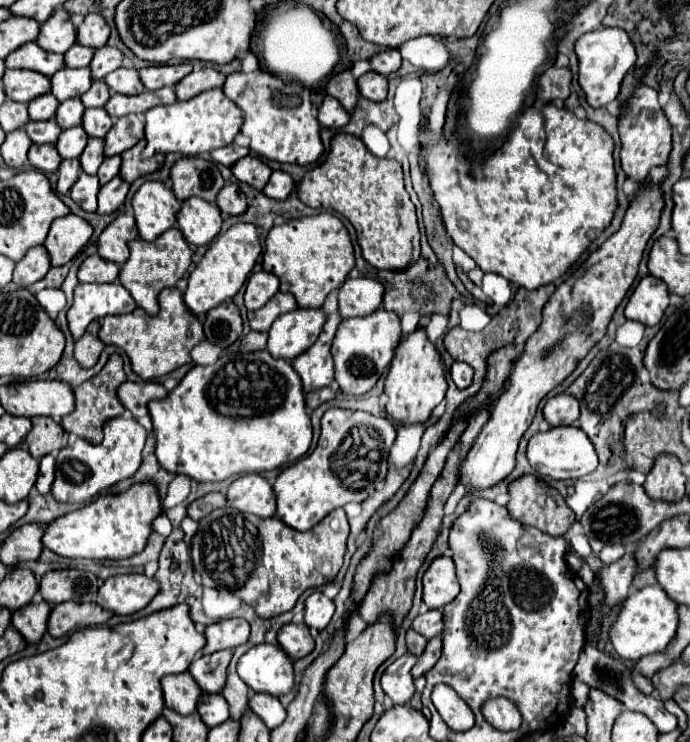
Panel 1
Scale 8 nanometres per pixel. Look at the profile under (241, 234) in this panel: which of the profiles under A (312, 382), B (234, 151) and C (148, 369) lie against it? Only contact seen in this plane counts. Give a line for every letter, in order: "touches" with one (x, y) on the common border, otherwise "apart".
A: apart
B: apart
C: touches (188, 309)

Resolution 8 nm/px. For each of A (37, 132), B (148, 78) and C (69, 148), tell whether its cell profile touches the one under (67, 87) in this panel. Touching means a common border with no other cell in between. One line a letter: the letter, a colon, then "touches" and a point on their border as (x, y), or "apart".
A: apart
B: apart
C: apart

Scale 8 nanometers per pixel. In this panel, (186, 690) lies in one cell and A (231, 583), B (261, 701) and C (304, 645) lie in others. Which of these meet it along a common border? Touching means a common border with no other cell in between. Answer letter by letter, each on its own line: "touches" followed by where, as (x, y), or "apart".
A: apart
B: apart
C: apart

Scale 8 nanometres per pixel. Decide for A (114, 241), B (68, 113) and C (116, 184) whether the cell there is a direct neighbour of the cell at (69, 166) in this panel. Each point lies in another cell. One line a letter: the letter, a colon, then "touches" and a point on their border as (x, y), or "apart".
A: apart
B: apart
C: apart

